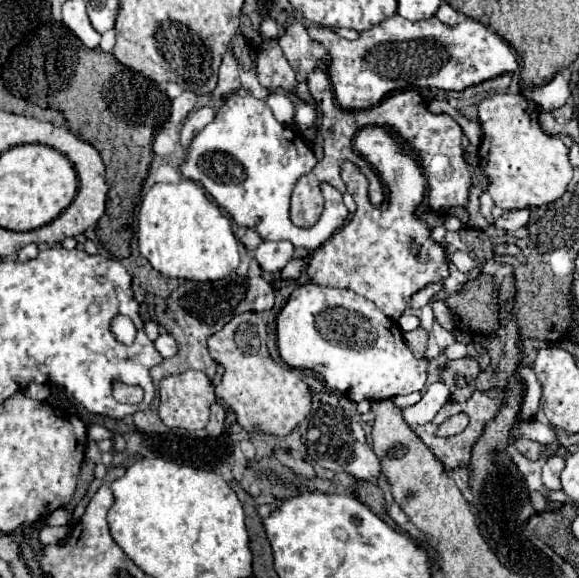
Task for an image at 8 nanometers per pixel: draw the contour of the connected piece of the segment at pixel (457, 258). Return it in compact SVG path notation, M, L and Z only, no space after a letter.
M453 251L453 253L449 255L449 259L457 265L459 271L463 271L463 273L467 273L467 275L475 269L475 261L473 261L465 251Z

